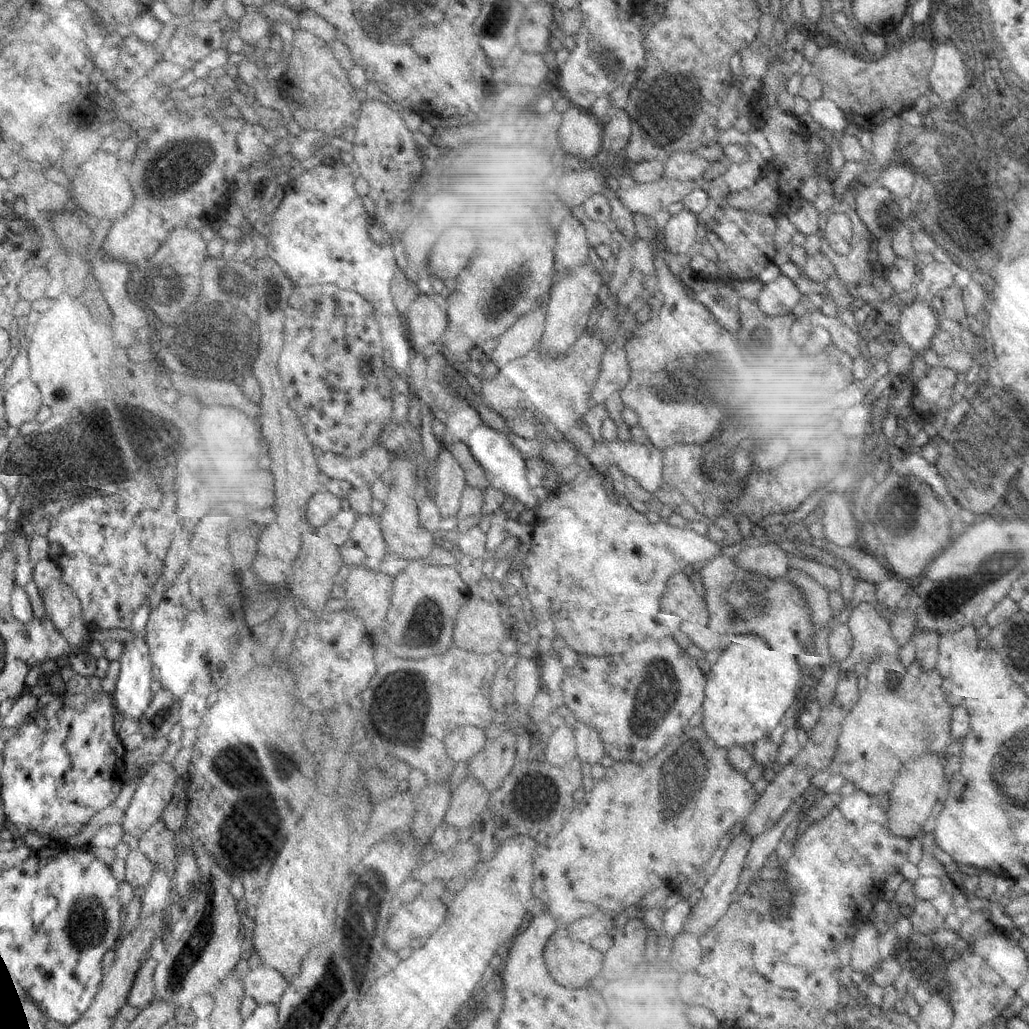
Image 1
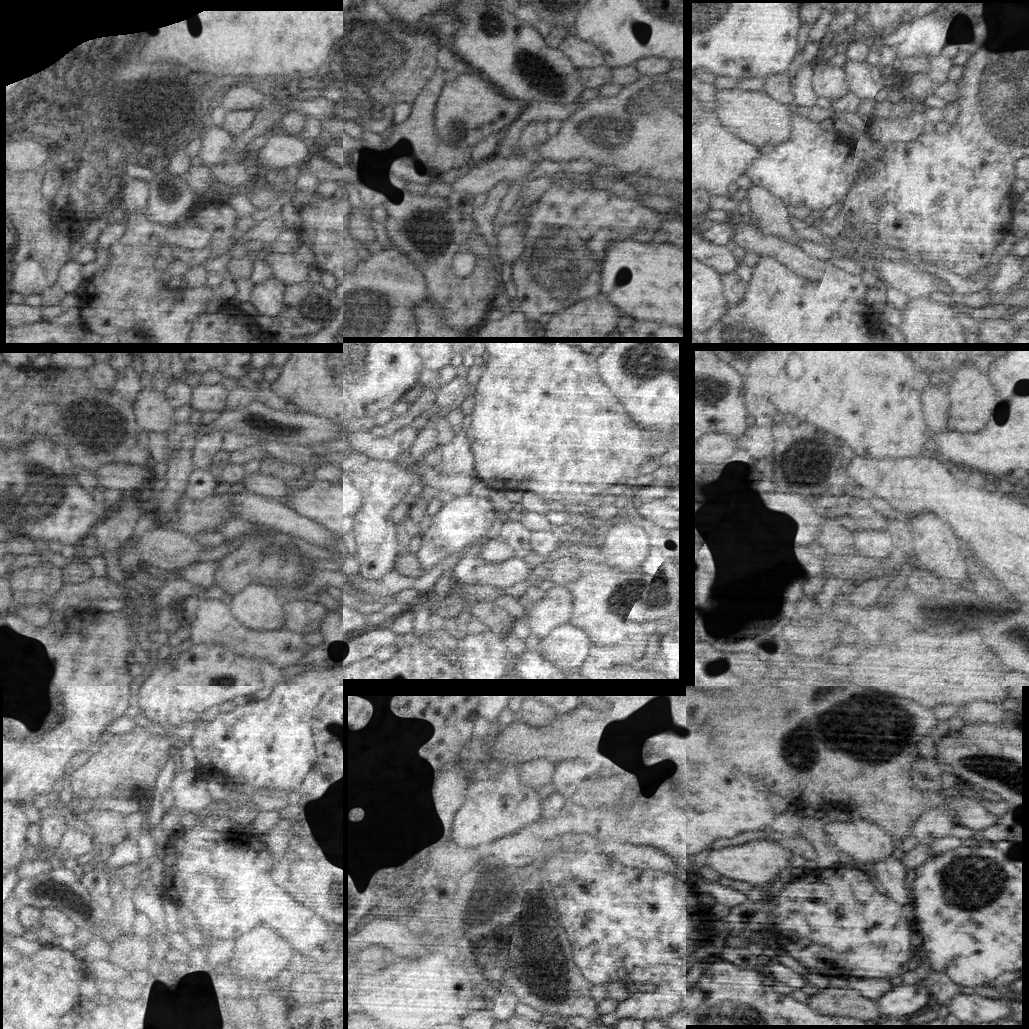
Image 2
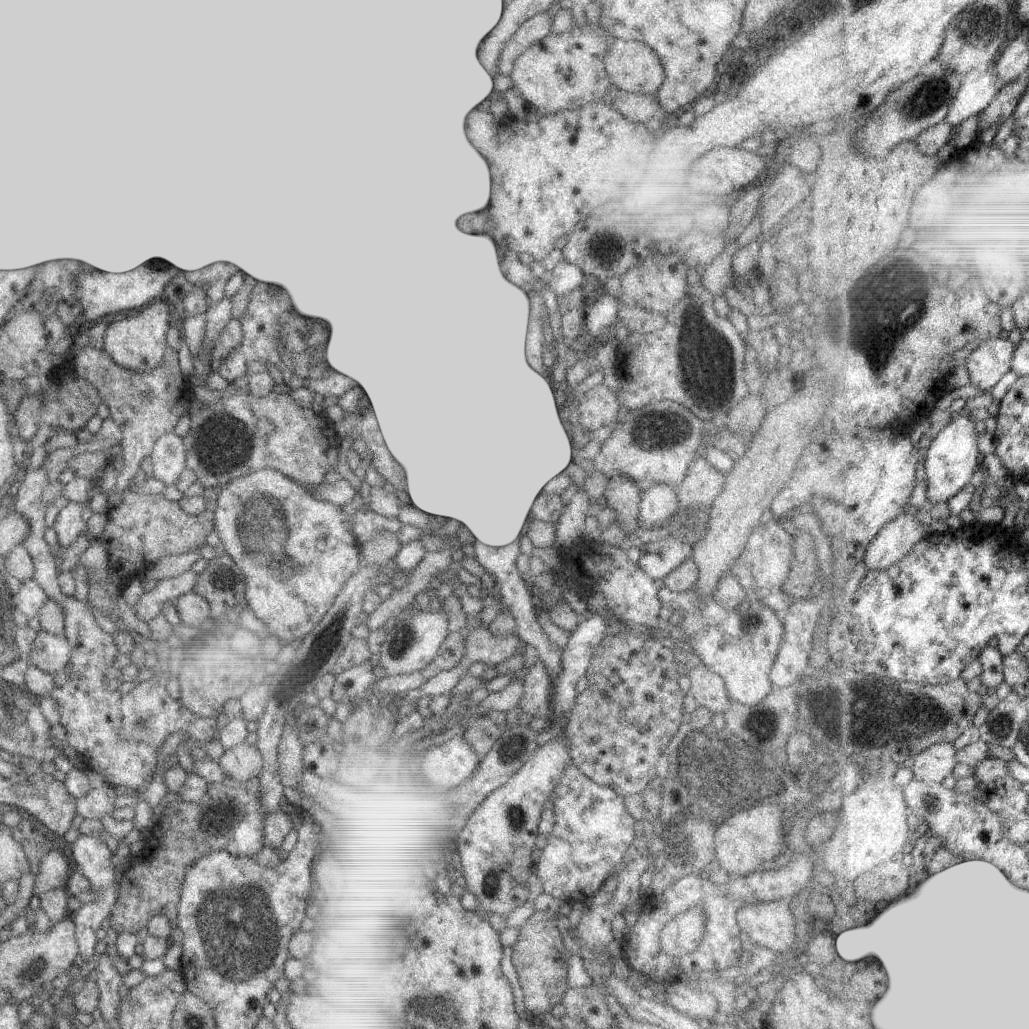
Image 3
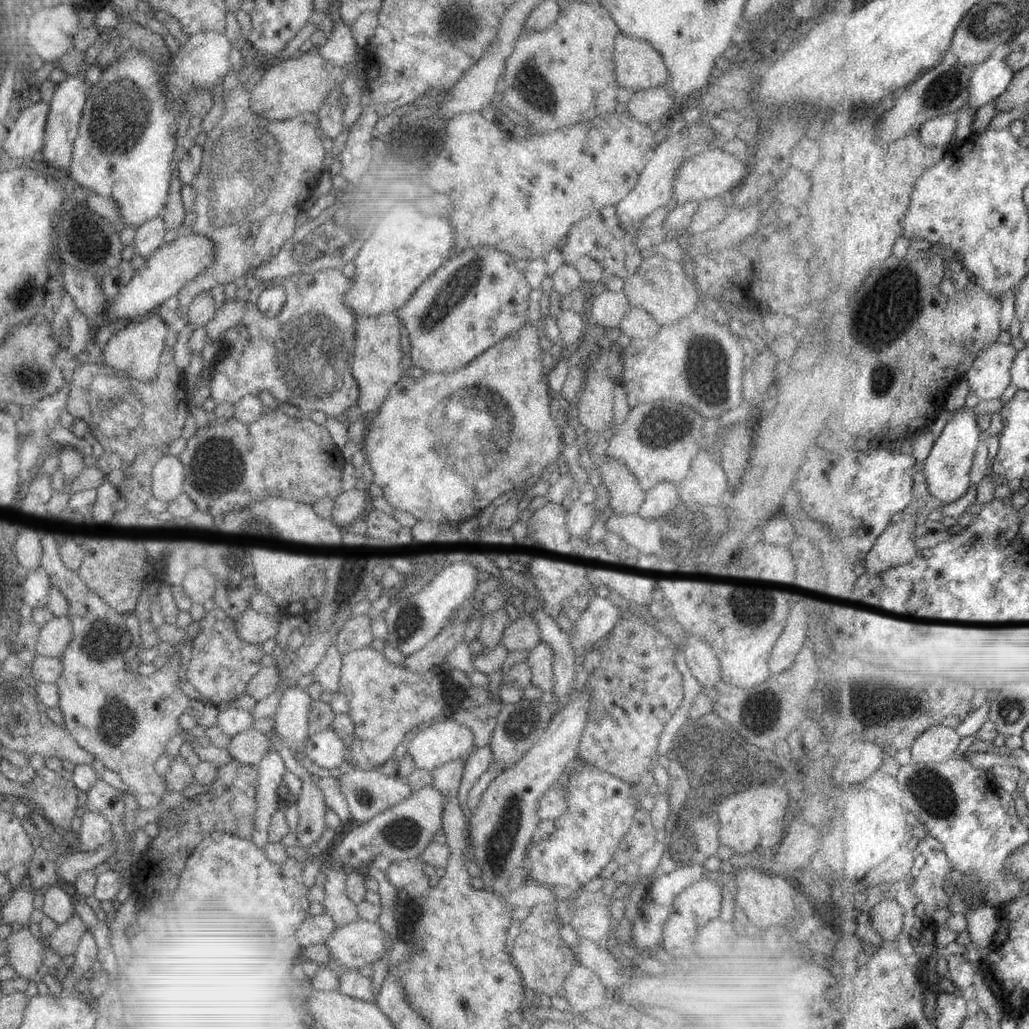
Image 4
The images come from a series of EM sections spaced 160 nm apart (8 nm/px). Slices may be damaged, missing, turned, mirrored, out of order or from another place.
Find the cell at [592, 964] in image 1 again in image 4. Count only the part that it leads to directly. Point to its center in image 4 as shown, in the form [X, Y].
[636, 65]

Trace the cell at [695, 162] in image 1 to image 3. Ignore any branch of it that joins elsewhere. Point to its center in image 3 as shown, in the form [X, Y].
[243, 762]

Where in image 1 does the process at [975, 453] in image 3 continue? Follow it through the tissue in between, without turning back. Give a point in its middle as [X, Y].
[131, 693]

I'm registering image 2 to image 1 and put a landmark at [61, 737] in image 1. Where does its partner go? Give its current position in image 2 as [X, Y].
[795, 928]

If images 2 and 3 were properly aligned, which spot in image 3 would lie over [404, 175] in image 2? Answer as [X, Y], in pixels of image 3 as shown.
[163, 439]

